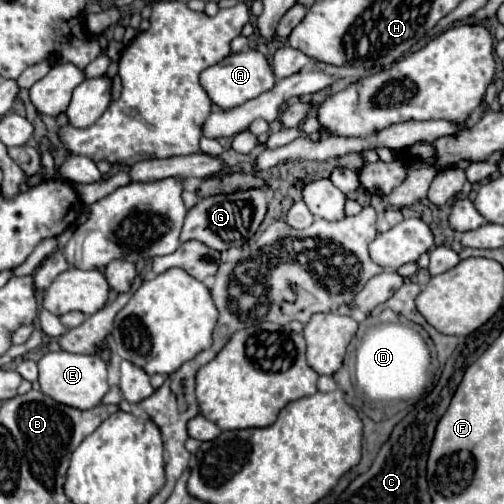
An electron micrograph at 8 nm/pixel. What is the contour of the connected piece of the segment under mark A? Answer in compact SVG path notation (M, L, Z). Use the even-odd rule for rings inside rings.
M244 49L240 53L228 55L220 63L204 69L200 73L200 85L204 87L204 91L208 93L212 103L216 103L220 109L232 109L232 107L246 103L248 99L254 99L254 97L270 91L276 85L276 79L274 79L274 73L272 73L266 57L260 51Z

